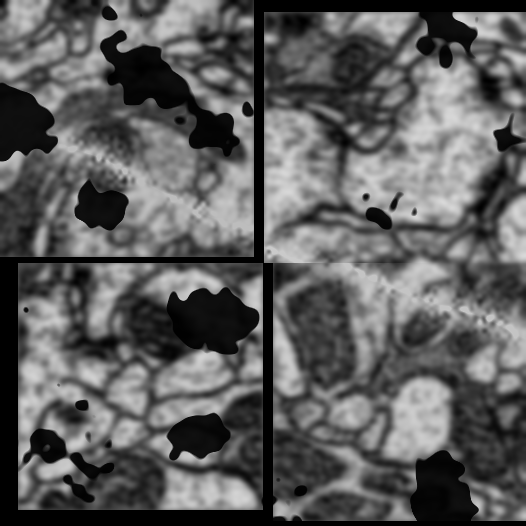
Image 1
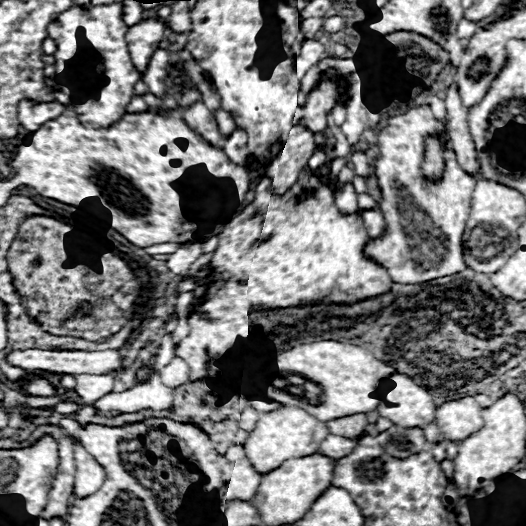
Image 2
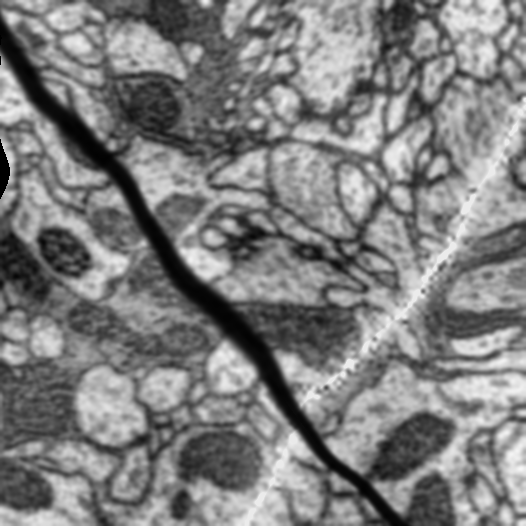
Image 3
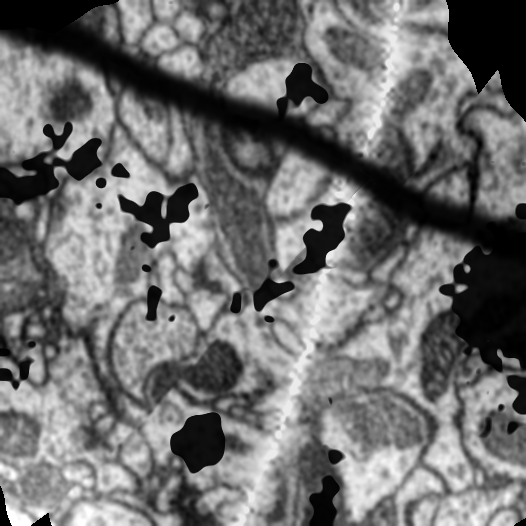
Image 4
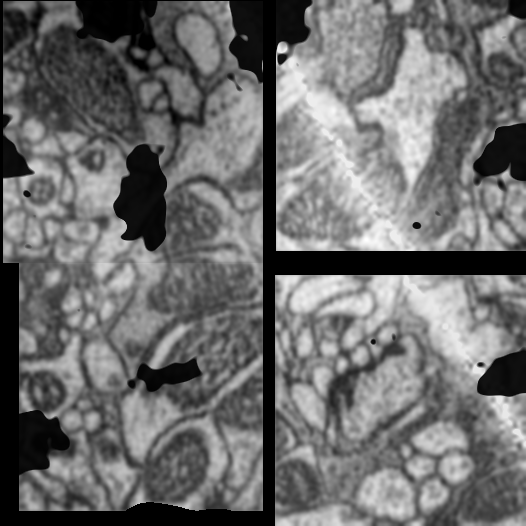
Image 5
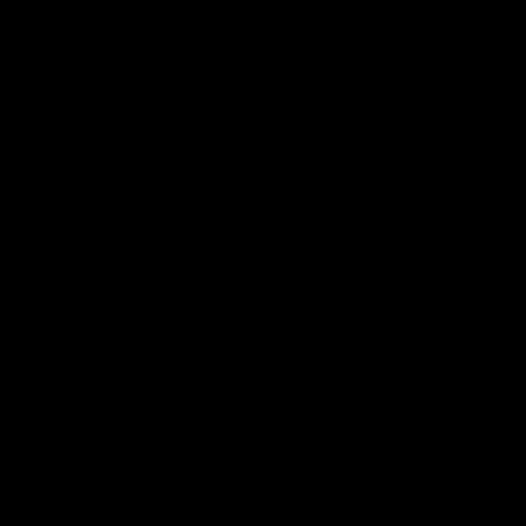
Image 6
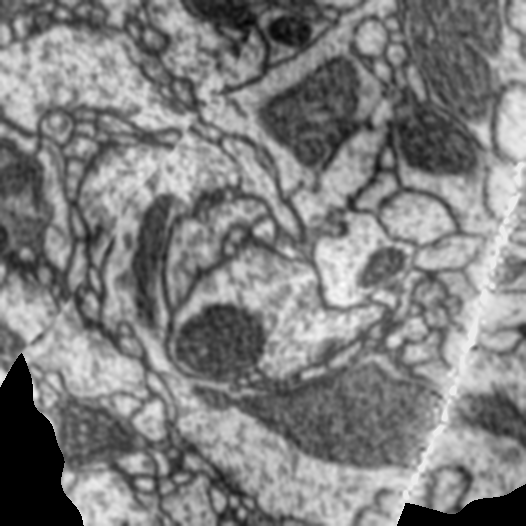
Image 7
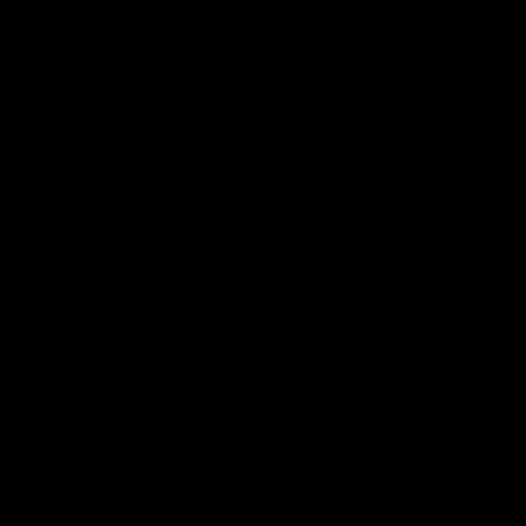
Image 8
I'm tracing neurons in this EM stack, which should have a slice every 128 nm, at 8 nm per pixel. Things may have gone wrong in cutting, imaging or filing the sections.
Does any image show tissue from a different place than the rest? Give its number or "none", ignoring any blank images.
none

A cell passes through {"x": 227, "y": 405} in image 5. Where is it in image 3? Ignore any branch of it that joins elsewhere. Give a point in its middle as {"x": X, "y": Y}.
{"x": 116, "y": 215}

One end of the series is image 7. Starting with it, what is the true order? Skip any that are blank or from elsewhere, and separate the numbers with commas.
7, 1, 4, 3, 2, 5

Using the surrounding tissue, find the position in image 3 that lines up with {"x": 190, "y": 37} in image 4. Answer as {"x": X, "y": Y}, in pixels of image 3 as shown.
{"x": 19, "y": 343}

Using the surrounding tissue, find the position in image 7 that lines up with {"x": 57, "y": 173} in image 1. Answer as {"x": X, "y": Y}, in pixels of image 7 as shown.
{"x": 259, "y": 391}

